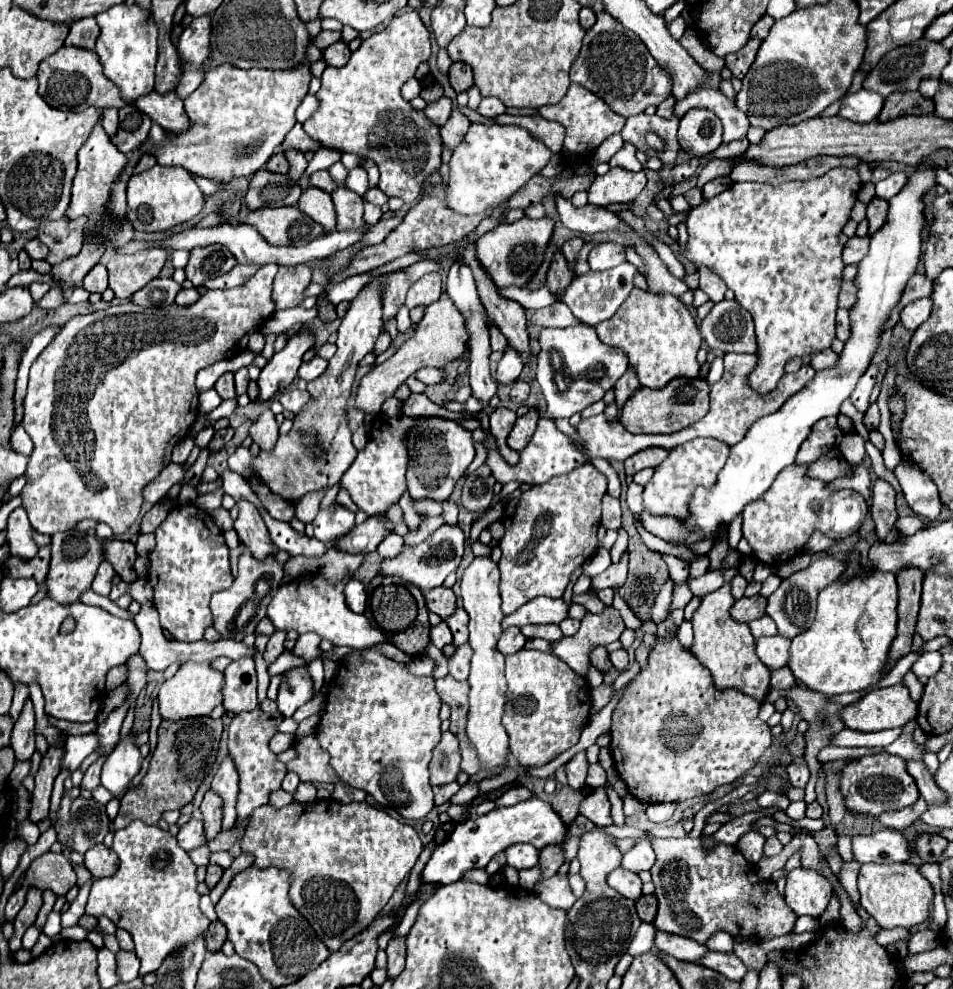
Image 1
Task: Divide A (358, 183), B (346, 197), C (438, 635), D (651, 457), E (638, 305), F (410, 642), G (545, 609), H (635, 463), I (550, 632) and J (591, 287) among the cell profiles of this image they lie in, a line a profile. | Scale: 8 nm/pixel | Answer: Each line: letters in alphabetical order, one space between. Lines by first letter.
A
B
C
D H
E
F
G
I
J

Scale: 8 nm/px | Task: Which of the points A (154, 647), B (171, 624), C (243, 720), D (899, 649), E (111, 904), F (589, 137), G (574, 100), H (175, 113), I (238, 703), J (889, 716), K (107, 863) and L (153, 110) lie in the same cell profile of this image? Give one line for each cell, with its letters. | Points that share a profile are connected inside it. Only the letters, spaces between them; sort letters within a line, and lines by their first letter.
A
B
C
D
E
F G
H L
I
J
K

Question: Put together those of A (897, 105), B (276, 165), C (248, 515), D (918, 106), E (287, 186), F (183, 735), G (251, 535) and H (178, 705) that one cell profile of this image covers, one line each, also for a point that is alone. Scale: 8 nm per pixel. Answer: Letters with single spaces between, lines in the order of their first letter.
A D
B
C G
E
F
H

